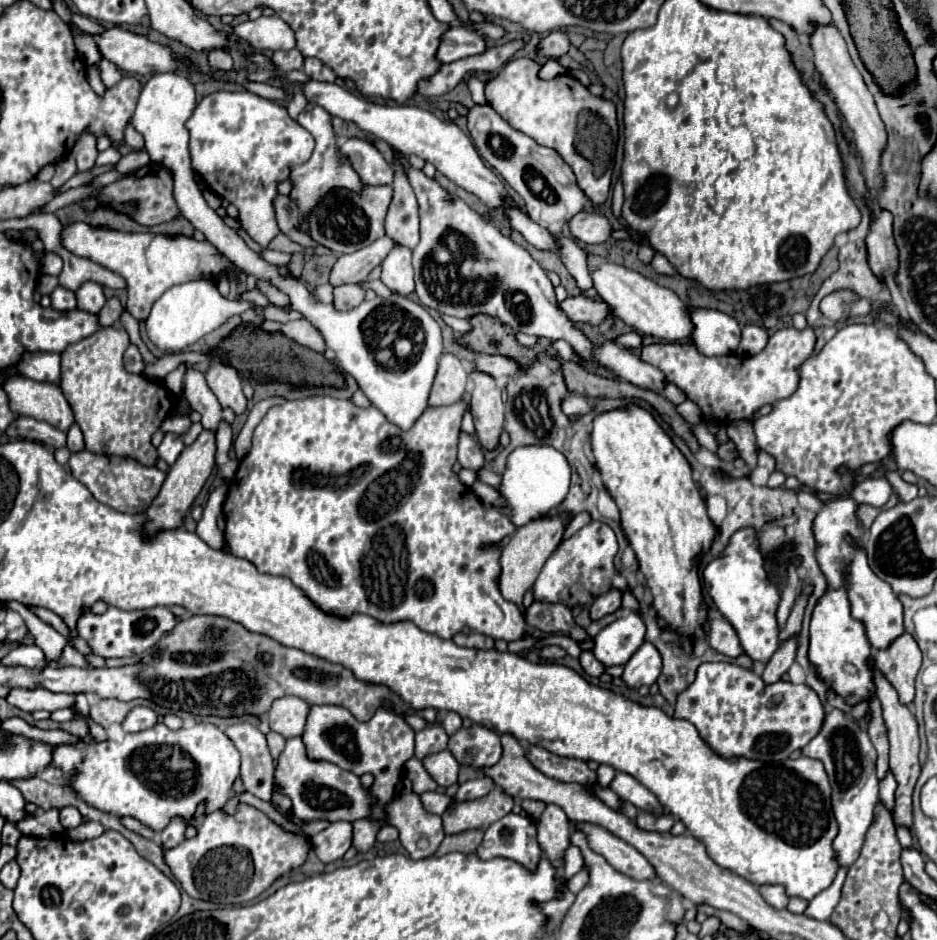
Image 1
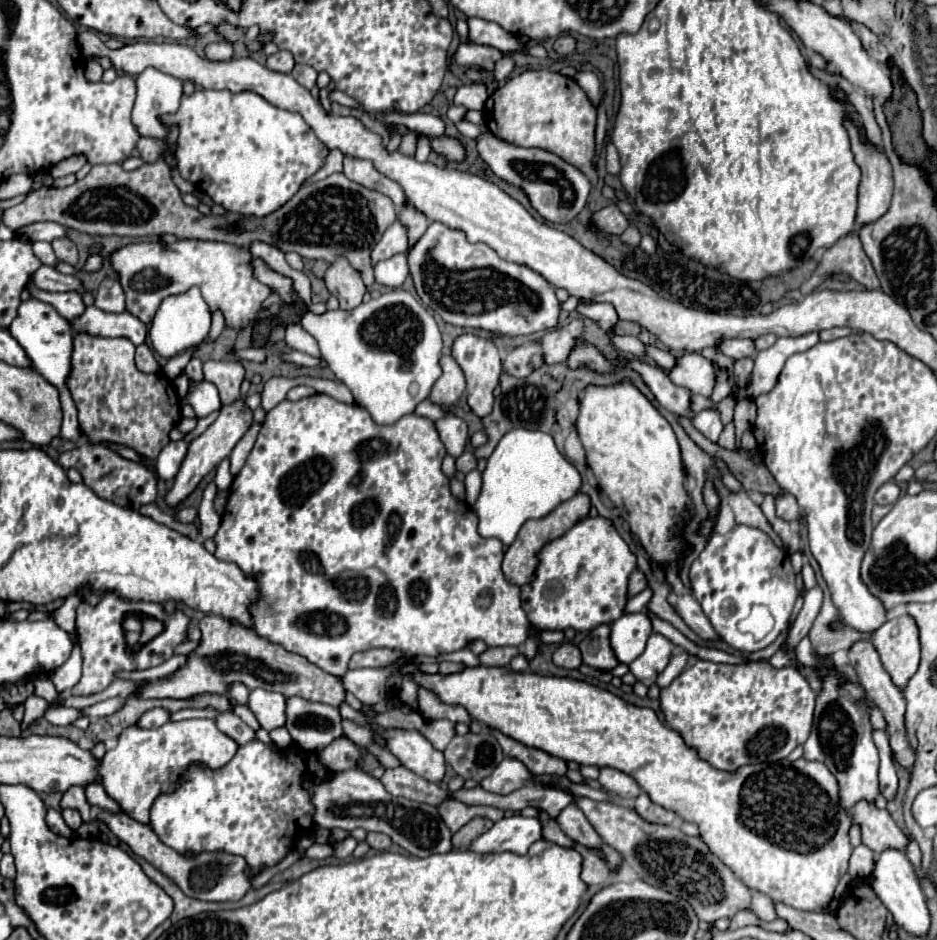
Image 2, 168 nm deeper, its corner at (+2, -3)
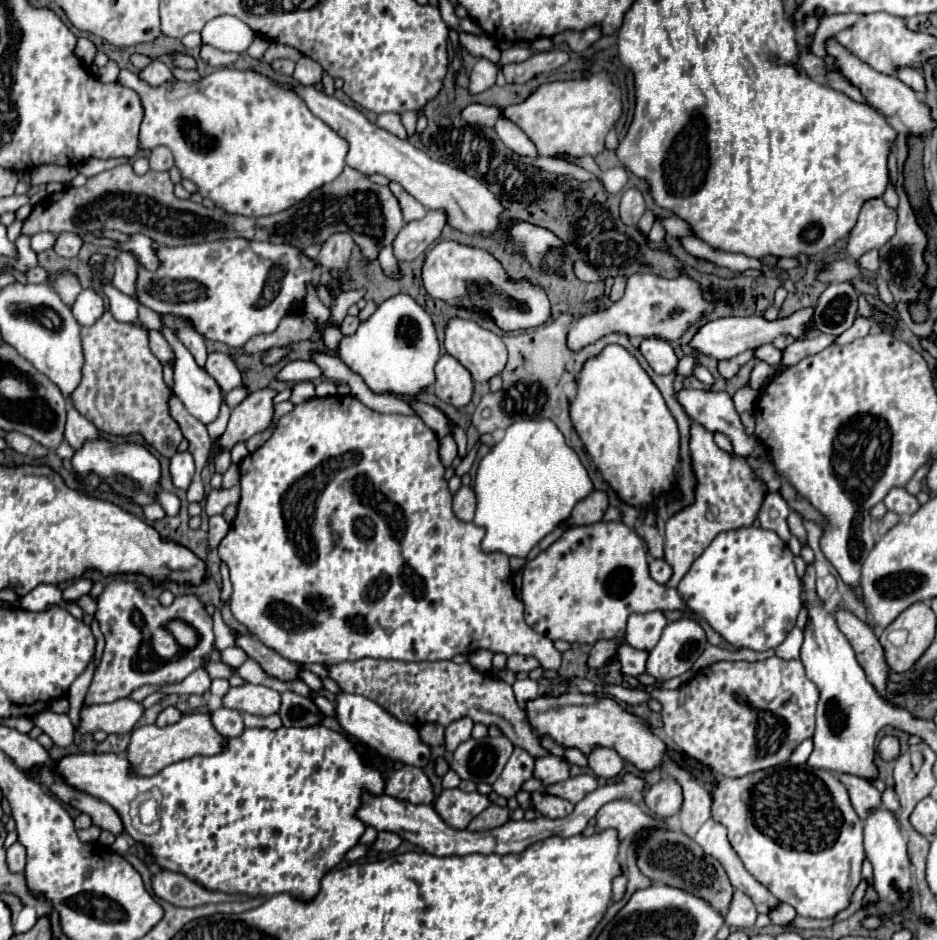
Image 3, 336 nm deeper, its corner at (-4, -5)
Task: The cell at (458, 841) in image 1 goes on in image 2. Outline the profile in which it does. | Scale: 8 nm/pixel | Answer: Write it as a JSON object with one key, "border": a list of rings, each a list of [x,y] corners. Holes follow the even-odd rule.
{"border":[[[482,817],[472,819],[472,821],[466,823],[458,833],[452,835],[452,845],[454,845],[454,849],[462,849],[462,851],[470,849],[472,841],[474,841],[476,837],[480,837],[482,833],[486,833],[490,827],[492,827],[492,821],[490,821],[490,819],[482,819]]]}

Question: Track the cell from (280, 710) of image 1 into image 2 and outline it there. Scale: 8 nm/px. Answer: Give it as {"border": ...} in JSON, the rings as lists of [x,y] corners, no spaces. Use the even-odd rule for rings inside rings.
{"border":[[[266,689],[250,691],[250,711],[256,715],[262,729],[272,731],[286,725],[286,697]]]}

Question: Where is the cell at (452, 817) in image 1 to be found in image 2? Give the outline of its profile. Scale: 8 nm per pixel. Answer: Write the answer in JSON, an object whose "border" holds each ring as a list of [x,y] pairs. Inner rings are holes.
{"border":[[[446,801],[438,807],[442,821],[446,823],[446,827],[456,833],[460,827],[464,827],[468,821],[472,821],[474,817],[486,817],[492,821],[500,821],[504,817],[502,809],[496,807],[470,807],[464,805],[460,801]]]}

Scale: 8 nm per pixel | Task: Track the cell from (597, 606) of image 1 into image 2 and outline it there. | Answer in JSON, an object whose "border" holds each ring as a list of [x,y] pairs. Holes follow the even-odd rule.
{"border":[[[634,571],[628,579],[628,597],[634,597],[644,589],[646,589],[646,577],[642,575],[642,571]]]}

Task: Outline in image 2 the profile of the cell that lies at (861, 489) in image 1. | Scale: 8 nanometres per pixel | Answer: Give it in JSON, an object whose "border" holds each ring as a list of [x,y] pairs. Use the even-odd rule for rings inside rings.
{"border":[[[888,481],[888,483],[884,483],[884,485],[876,491],[874,501],[876,501],[878,505],[890,505],[890,503],[896,503],[898,495],[900,495],[898,485],[896,485],[894,481]]]}

